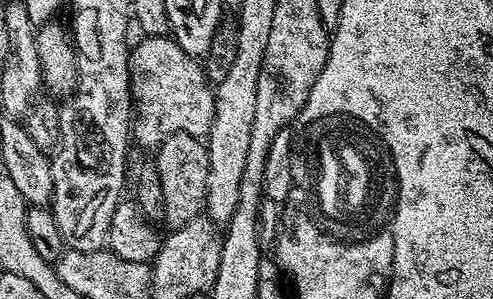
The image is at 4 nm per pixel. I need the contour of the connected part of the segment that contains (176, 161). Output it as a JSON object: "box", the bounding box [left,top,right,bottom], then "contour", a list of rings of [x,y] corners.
{"box":[153,131,209,228],"contour":[[[178,131],[166,136],[158,144],[159,156],[153,159],[161,179],[164,194],[163,219],[168,228],[184,227],[189,221],[200,218],[207,198],[207,178],[209,177],[209,157],[202,138]]]}

